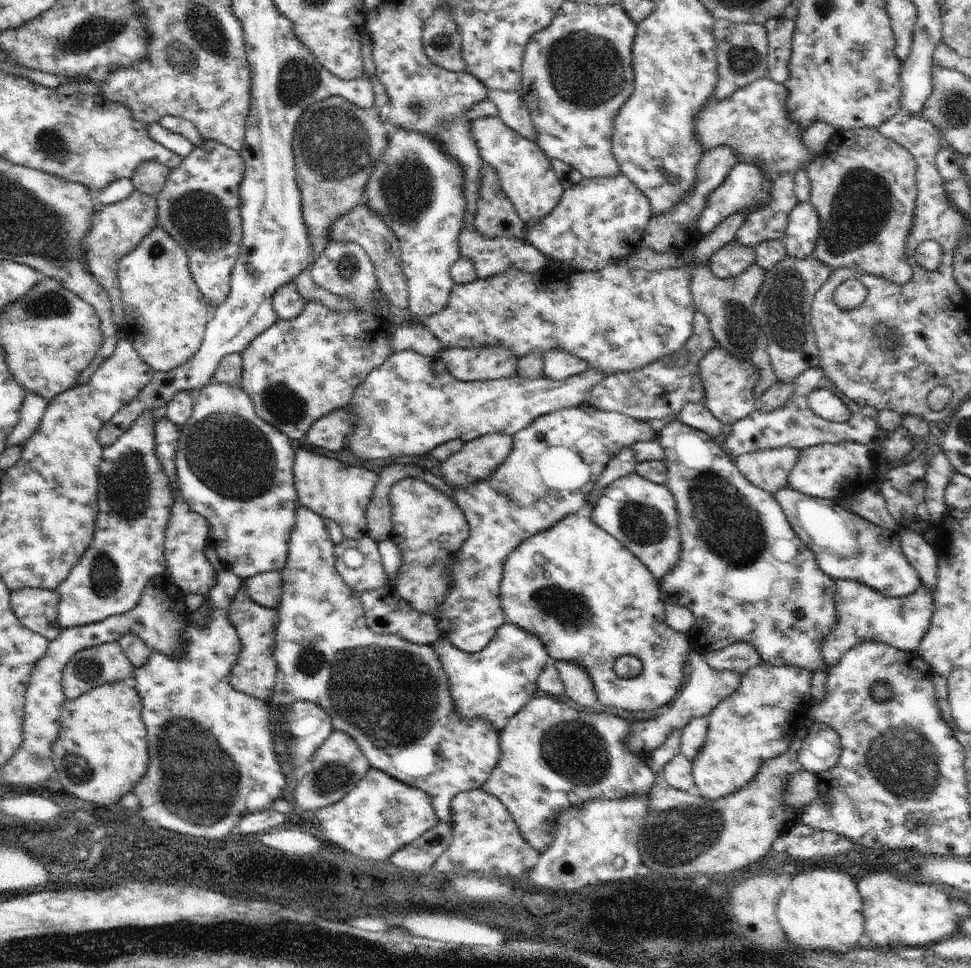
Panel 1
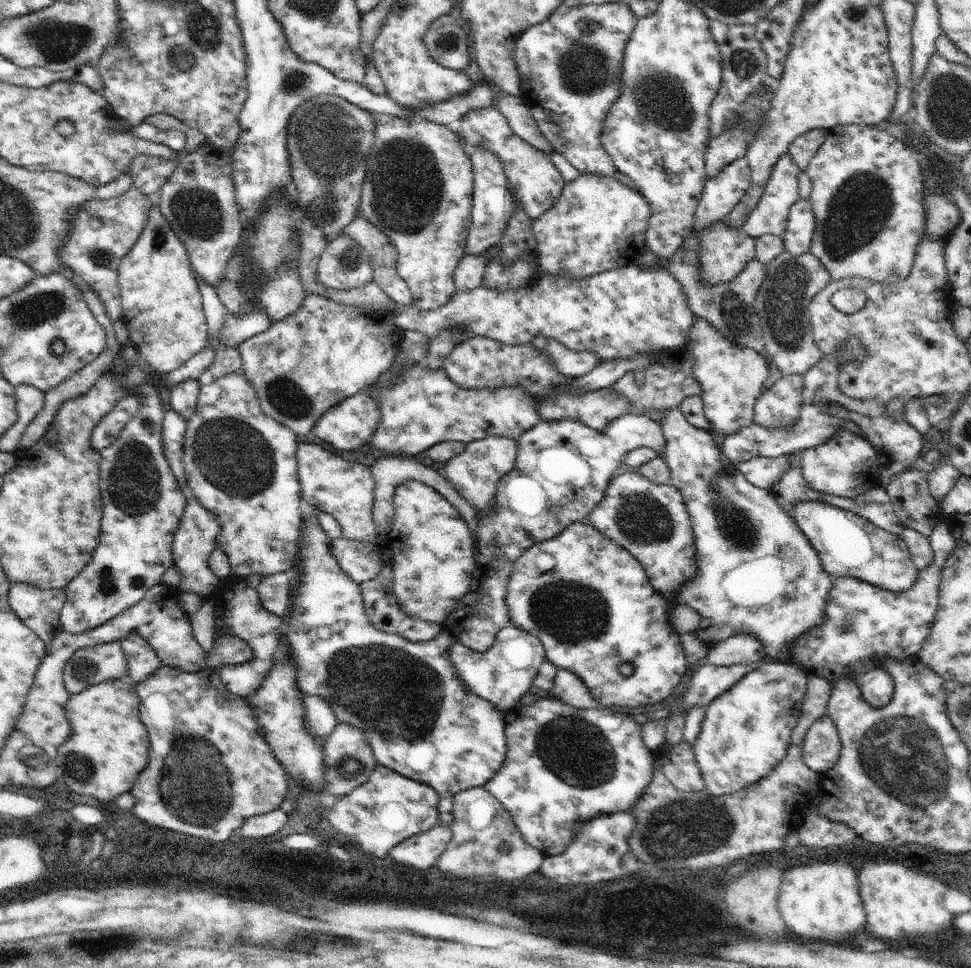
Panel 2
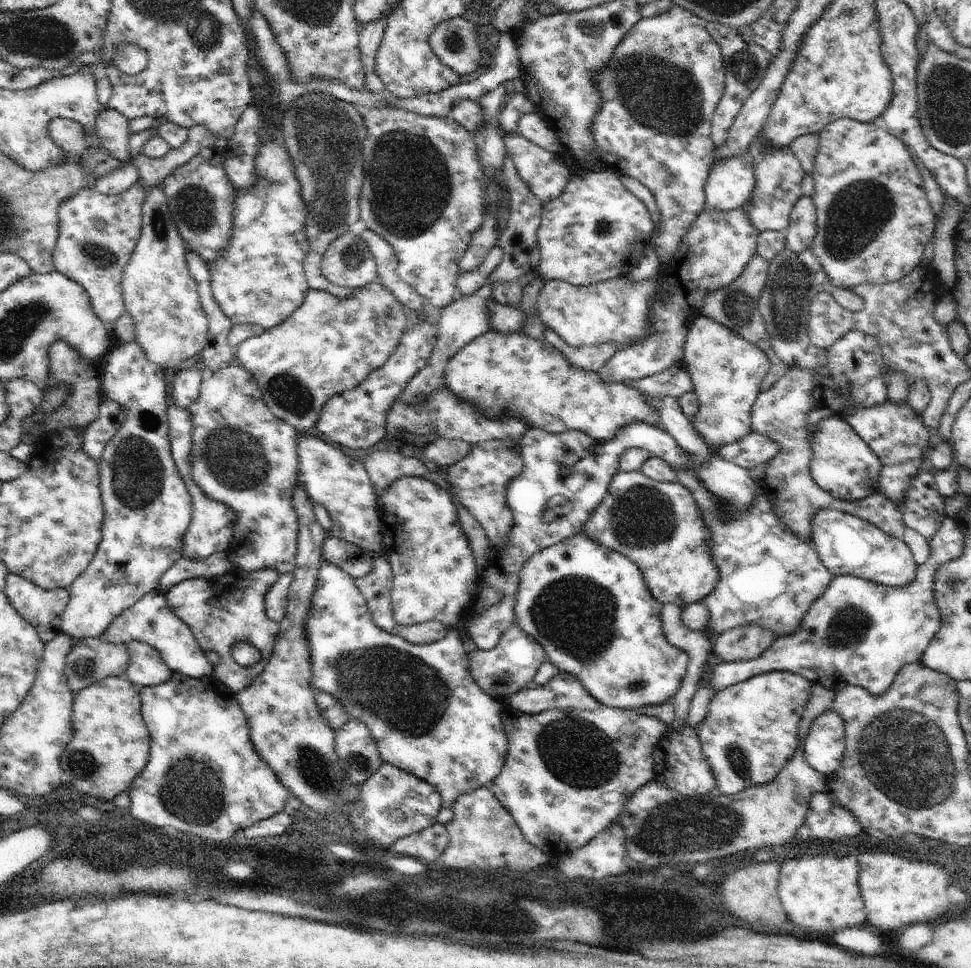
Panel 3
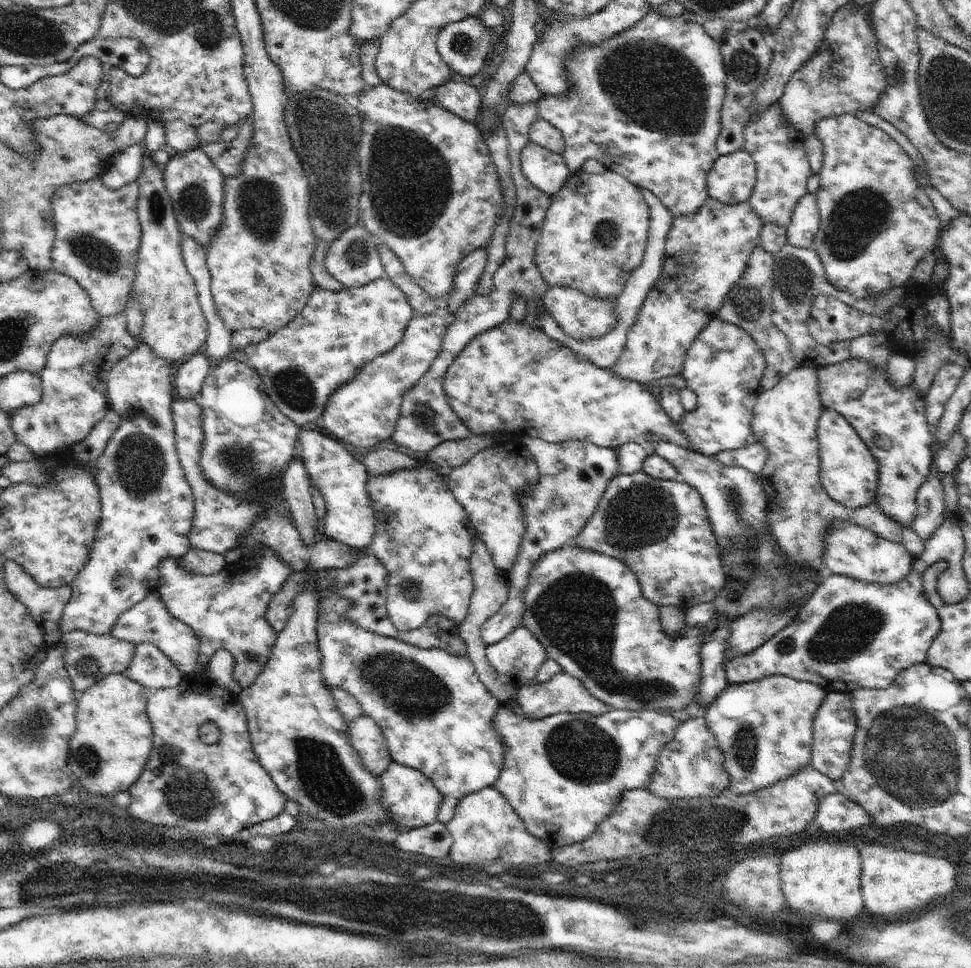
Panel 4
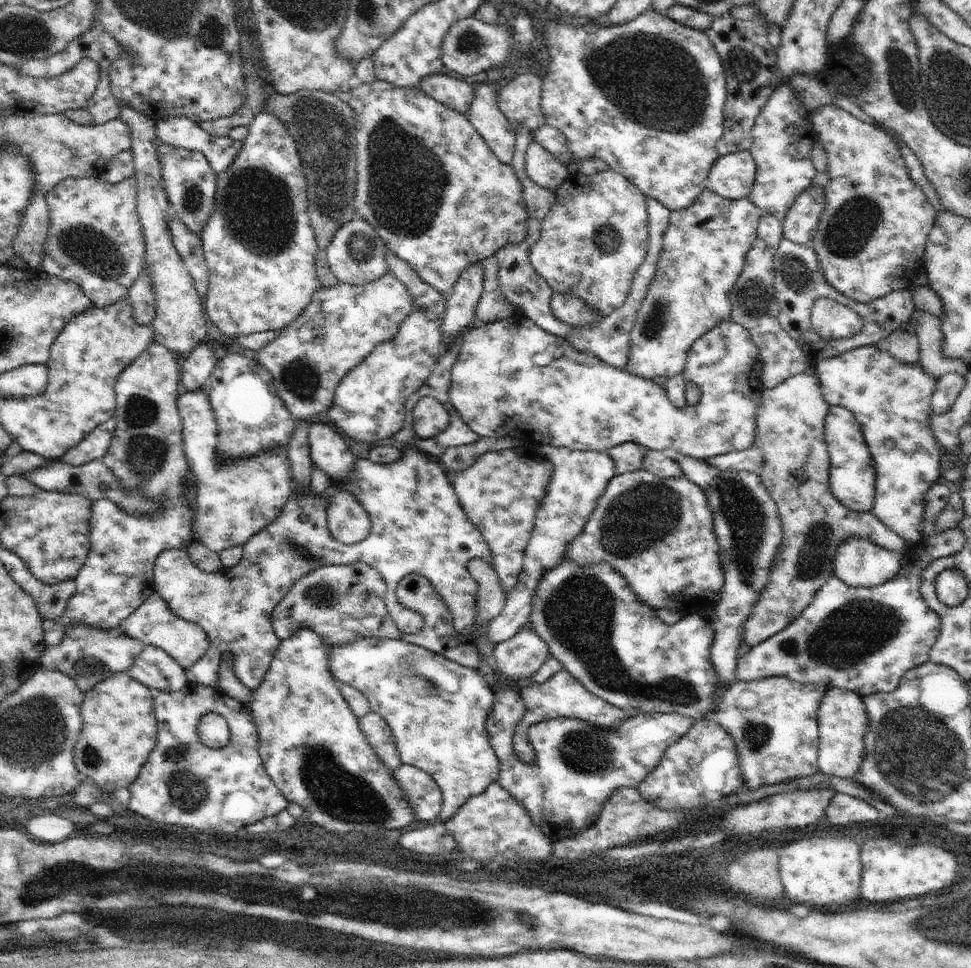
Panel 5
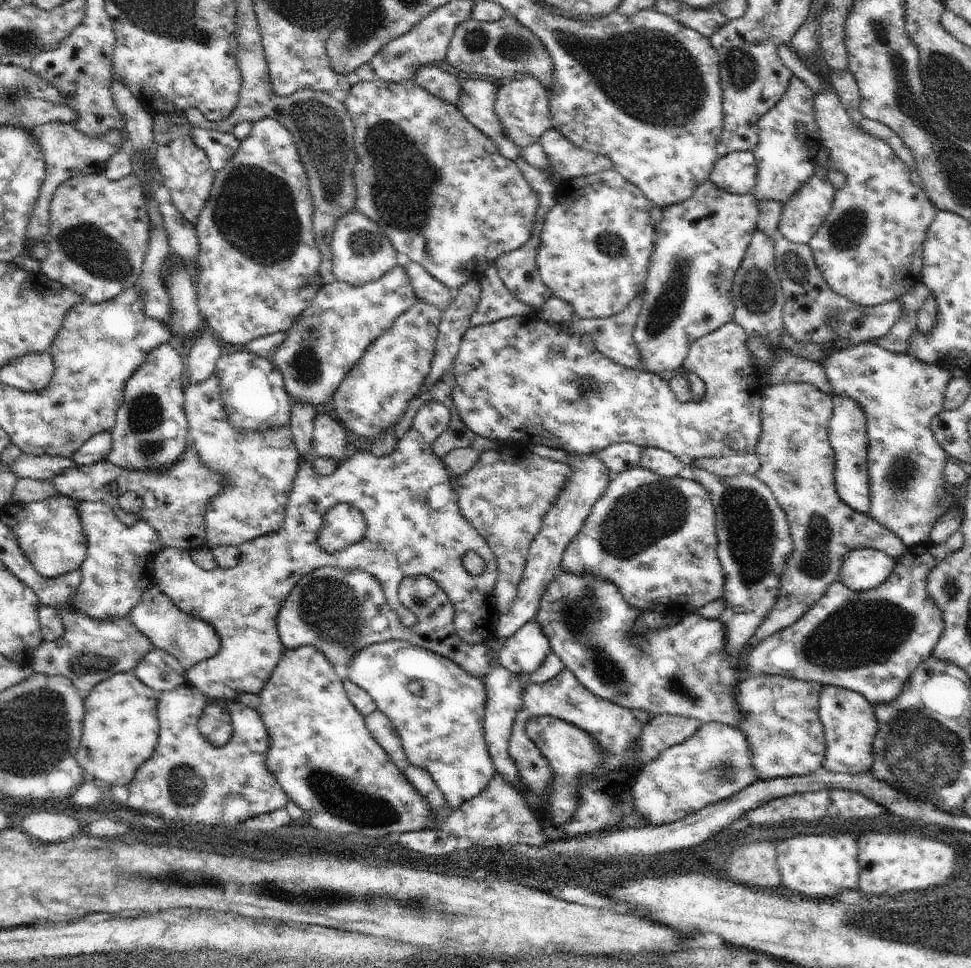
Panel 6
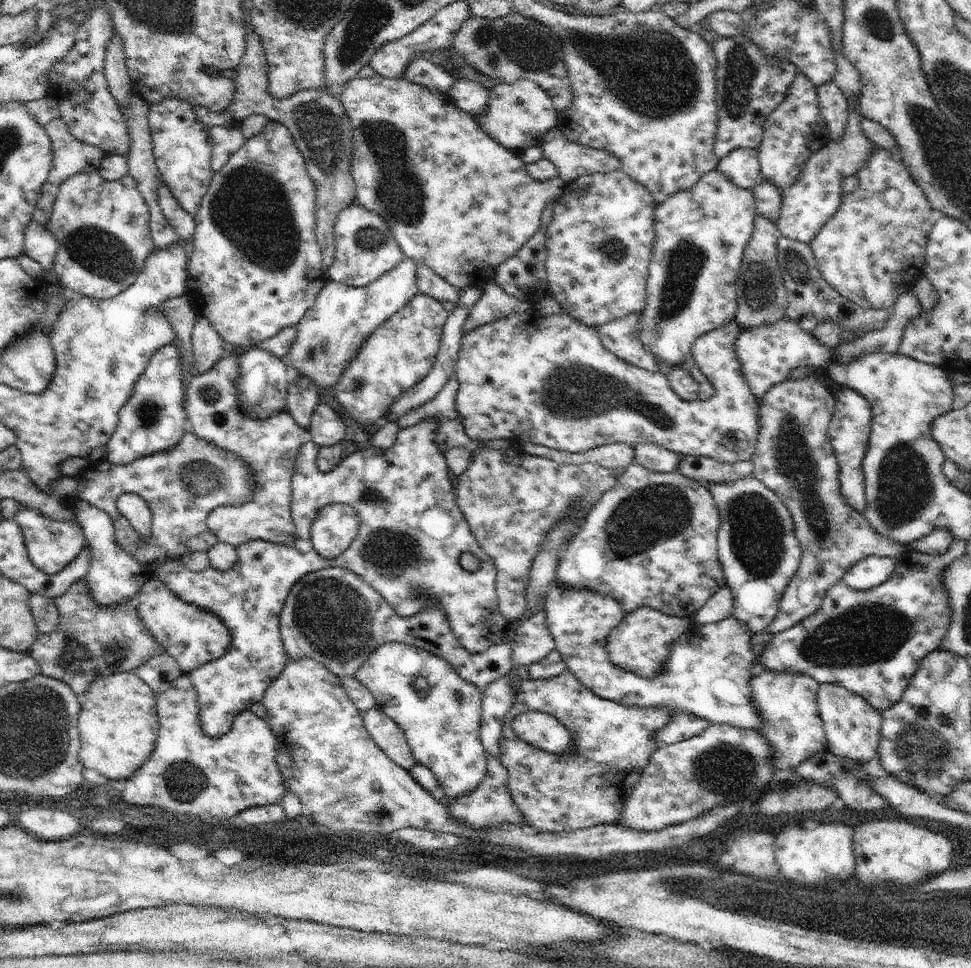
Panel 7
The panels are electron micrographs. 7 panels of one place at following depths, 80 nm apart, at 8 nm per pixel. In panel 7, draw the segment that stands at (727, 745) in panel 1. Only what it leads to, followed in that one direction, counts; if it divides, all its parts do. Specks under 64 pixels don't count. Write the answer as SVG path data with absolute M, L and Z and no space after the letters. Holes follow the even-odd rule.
M760 670L751 680L753 701L763 716L763 726L760 732L769 740L769 745L775 750L773 765L778 771L795 769L808 757L816 752L823 754L827 748L827 738L819 713L817 692L820 683L805 674L790 674Z

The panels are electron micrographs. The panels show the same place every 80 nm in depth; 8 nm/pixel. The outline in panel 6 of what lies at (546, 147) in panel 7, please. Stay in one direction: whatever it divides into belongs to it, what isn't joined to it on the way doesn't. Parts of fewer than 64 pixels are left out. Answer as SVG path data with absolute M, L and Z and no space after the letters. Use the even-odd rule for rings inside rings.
M555 128L544 132L539 143L547 154L551 168L562 180L572 180L614 168L613 160L608 155L574 146Z

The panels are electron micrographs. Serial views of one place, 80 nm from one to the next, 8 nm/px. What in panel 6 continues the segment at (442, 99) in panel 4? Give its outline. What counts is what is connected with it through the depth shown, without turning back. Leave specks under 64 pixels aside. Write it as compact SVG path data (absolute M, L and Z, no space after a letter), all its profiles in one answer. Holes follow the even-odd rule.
M432 64L421 66L416 70L413 81L425 88L430 94L447 100L458 107L462 80L457 76Z

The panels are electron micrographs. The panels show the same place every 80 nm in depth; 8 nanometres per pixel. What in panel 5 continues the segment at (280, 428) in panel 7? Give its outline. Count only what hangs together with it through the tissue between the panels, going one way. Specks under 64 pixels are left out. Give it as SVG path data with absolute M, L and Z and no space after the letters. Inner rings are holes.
M200 388L195 391L181 392L177 402L178 412L182 416L182 440L184 440L184 454L187 460L189 471L194 476L196 482L197 500L196 515L193 519L194 535L198 543L210 548L220 555L220 552L238 545L244 545L254 534L266 528L270 522L274 522L282 508L287 504L292 495L292 470L288 462L289 446L276 446L274 450L262 450L260 456L252 458L240 458L240 460L226 460L226 464L218 464L218 450L216 450L216 440L218 440L218 428L216 428L216 418L212 412L210 391Z

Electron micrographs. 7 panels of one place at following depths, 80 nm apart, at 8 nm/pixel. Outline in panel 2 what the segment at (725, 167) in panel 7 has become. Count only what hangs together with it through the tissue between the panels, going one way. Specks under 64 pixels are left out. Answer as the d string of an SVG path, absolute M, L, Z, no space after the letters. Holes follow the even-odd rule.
M745 157L737 158L705 184L694 217L694 229L703 229L730 214L752 184L752 169Z

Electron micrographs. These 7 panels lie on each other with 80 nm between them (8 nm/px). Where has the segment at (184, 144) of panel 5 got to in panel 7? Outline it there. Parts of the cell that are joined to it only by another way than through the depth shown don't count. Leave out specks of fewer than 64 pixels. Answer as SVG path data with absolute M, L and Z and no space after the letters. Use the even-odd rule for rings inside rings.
M212 127L209 130L212 143L211 167L217 173L230 157L247 143L244 135L234 127Z

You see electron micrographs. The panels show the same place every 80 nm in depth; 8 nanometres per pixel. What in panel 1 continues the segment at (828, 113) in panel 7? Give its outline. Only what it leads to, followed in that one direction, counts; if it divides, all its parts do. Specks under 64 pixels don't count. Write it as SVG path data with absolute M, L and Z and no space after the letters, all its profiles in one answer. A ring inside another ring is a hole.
M864 127L861 129L842 129L836 130L825 146L824 152L816 156L814 160L805 168L811 180L811 197L810 202L816 209L820 219L820 230L818 231L818 238L816 239L816 248L813 256L832 270L836 269L850 269L858 273L866 273L867 275L874 275L884 280L905 285L910 277L913 275L912 260L907 257L908 237L913 227L913 220L915 217L917 189L917 162L916 159L904 148L901 144L894 142L891 138L885 137L878 132L877 128Z

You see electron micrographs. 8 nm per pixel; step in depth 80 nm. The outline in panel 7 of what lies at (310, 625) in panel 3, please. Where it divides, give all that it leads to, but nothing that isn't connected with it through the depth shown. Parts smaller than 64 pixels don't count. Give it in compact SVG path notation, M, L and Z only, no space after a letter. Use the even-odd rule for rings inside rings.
M386 643L378 647L354 677L375 696L376 706L402 729L417 763L428 766L451 801L472 792L484 778L487 751L480 740L482 695L472 683L462 680L444 659L420 647Z

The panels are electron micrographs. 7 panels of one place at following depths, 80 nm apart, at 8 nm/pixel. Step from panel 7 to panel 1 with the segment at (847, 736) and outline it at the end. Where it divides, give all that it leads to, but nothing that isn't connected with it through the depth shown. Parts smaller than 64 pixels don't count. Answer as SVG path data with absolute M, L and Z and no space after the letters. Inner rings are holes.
M814 722L809 728L808 734L803 738L797 759L804 770L819 776L832 770L840 755L839 734L828 725Z

